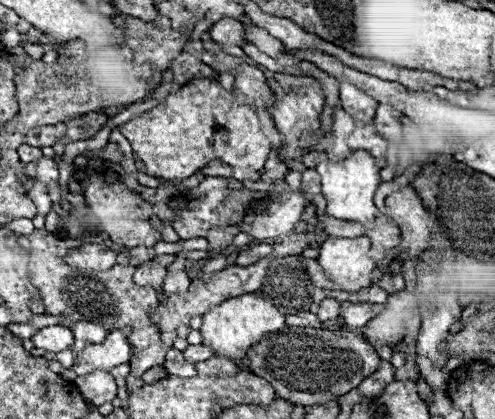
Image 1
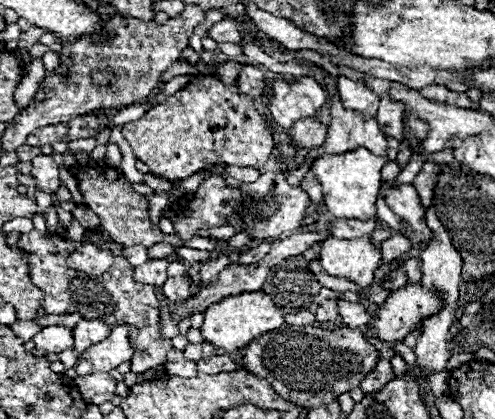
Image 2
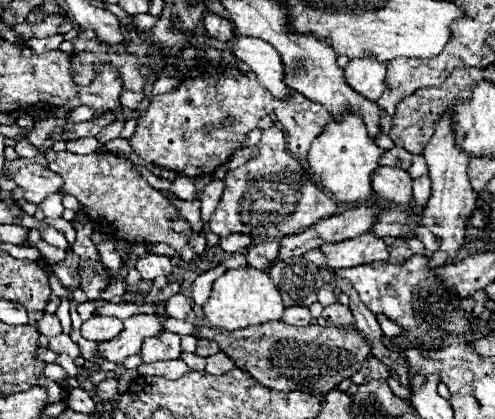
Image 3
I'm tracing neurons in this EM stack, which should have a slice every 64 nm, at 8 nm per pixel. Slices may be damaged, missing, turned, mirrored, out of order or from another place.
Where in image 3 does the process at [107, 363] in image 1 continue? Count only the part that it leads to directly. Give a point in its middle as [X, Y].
[138, 327]

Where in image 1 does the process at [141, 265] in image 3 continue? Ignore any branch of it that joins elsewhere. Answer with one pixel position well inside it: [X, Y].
[152, 276]

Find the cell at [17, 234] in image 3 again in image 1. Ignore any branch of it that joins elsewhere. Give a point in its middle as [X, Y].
[108, 299]

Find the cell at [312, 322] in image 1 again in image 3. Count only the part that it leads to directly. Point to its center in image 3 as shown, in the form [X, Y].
[297, 317]

